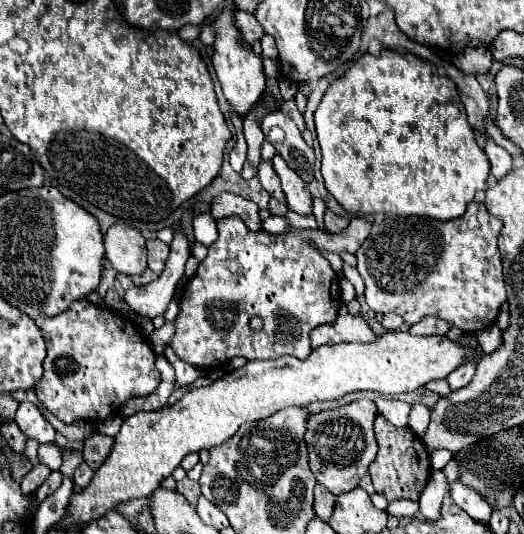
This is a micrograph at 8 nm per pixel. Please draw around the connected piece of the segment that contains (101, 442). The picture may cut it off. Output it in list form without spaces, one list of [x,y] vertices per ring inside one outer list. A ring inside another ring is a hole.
[[[99,431],[91,433],[85,439],[85,447],[83,447],[83,459],[85,459],[85,463],[91,469],[97,469],[109,457],[111,447],[113,447],[113,437],[107,437],[107,435],[99,433]]]

